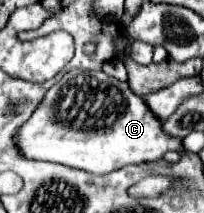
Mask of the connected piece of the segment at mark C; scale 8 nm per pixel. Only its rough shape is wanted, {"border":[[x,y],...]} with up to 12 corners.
{"border":[[68,71],[28,159],[106,175],[184,151],[126,81]]}

